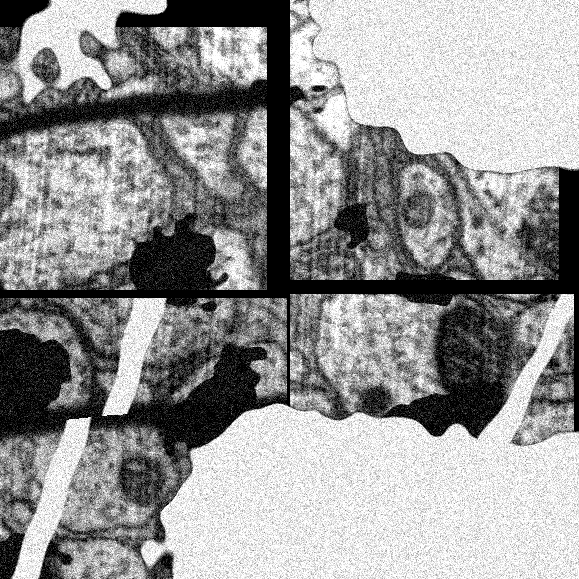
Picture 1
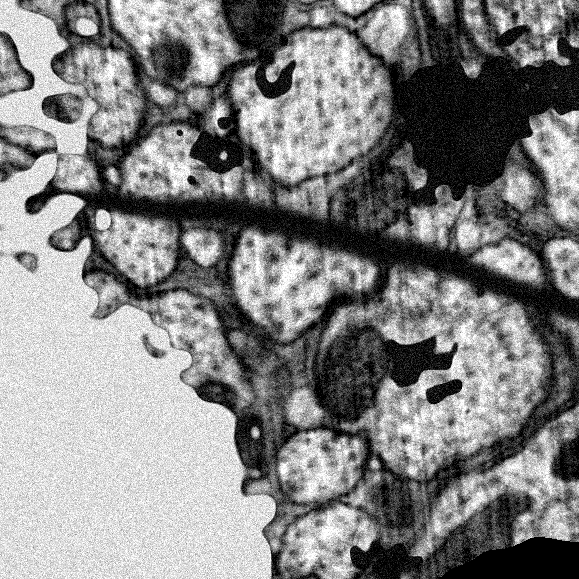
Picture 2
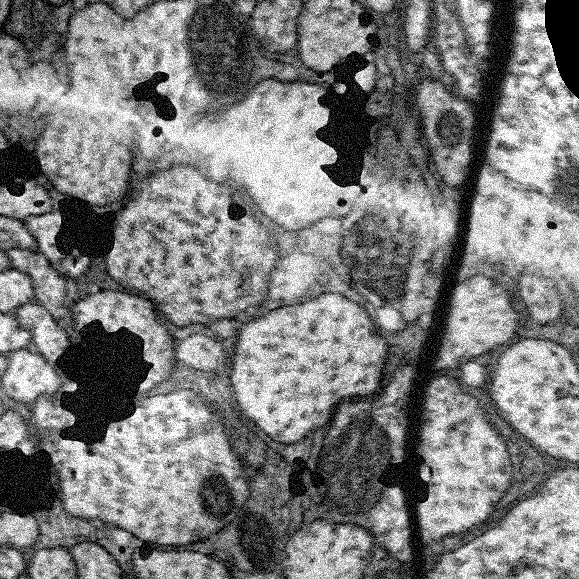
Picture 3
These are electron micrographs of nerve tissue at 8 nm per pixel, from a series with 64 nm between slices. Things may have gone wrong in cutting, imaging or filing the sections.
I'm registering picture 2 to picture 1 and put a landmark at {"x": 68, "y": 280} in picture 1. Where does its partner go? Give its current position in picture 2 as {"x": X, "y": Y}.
{"x": 453, "y": 454}

